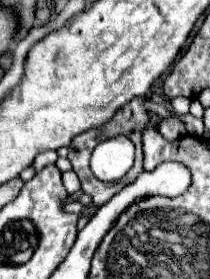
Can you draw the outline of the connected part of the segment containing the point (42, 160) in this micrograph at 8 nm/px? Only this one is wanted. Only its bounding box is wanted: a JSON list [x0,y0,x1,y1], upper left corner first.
[32,151,58,173]

